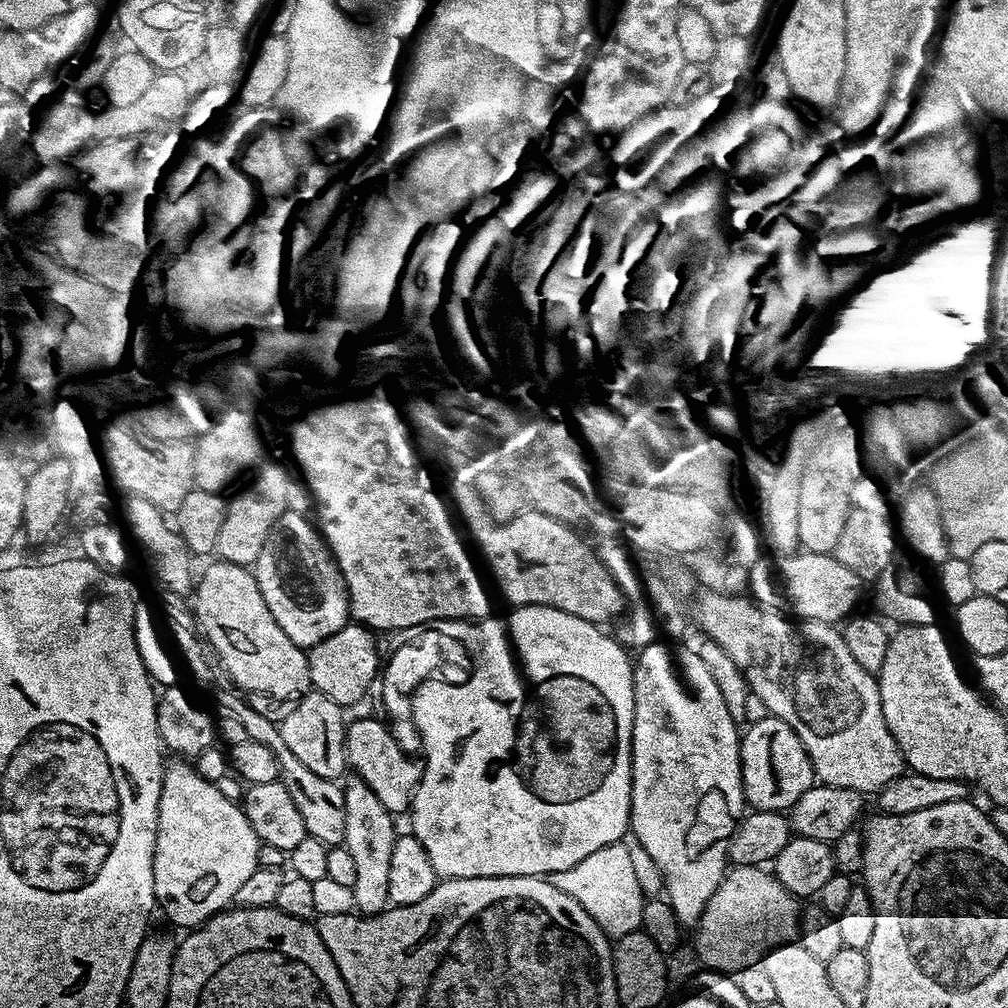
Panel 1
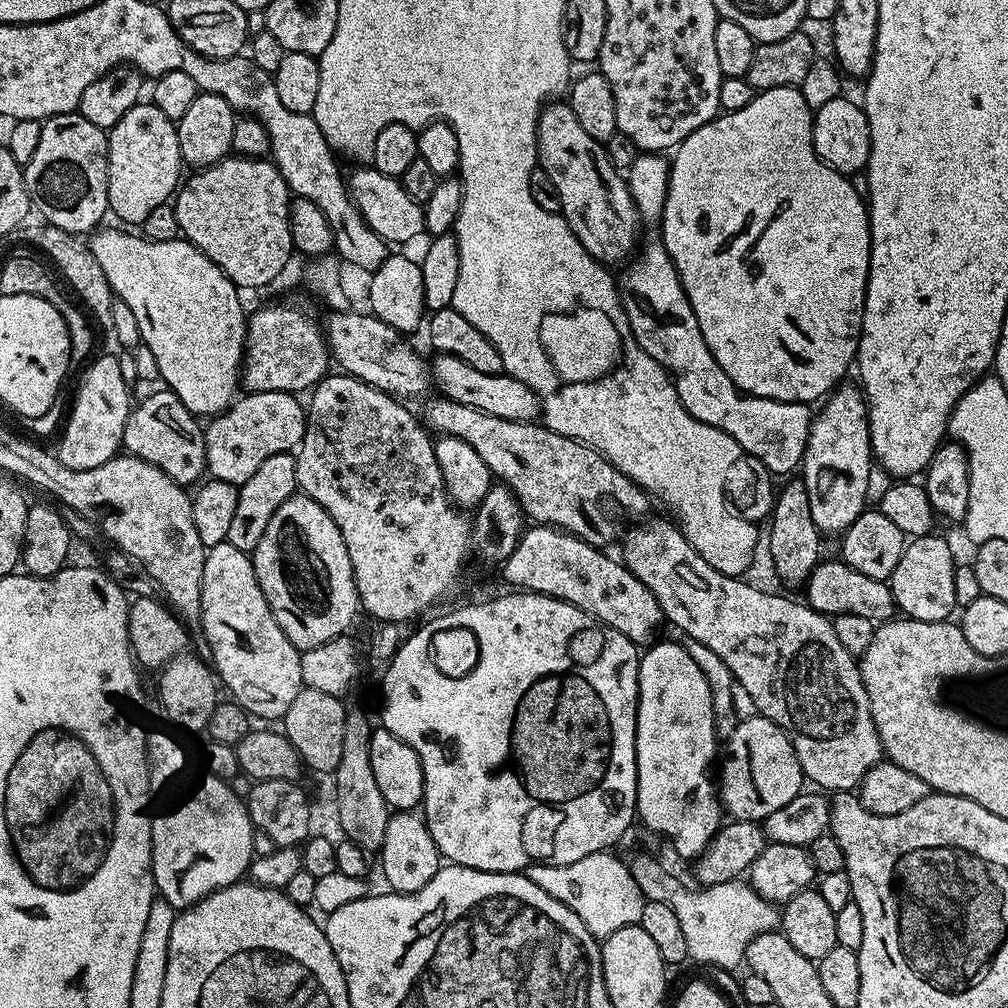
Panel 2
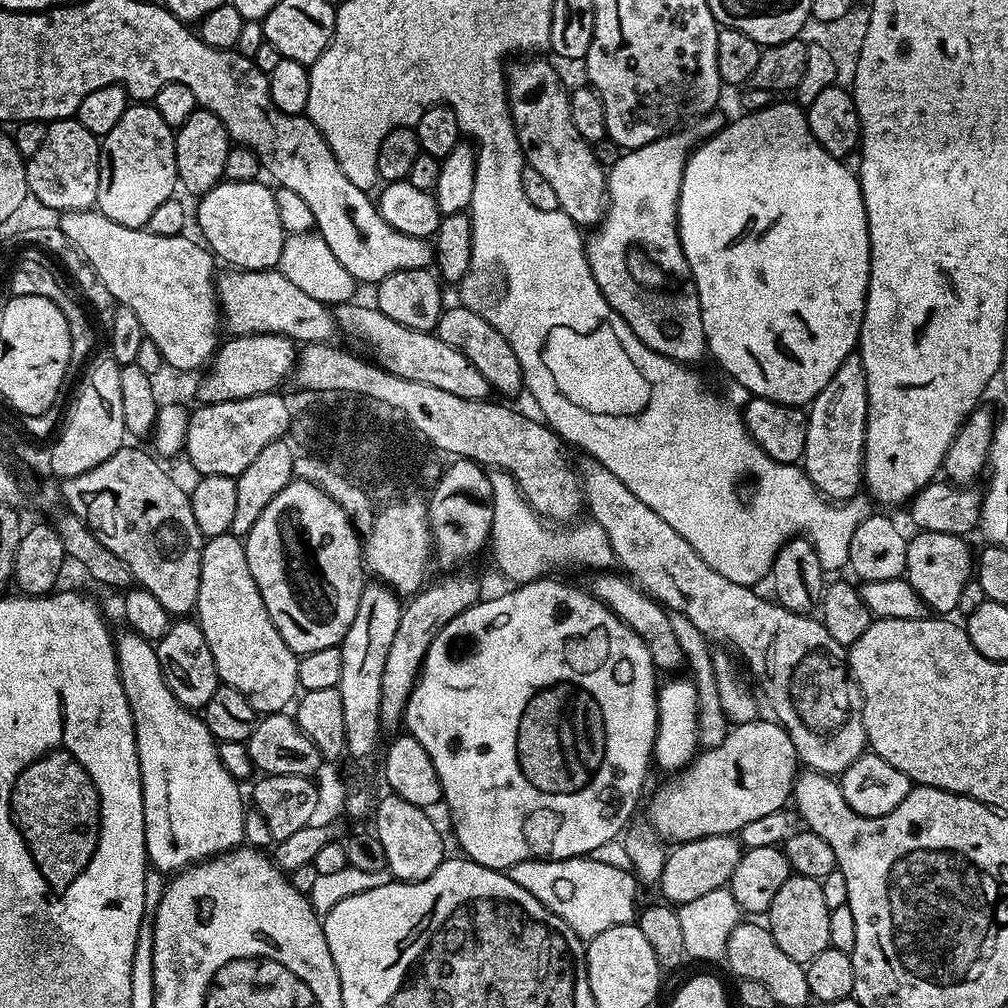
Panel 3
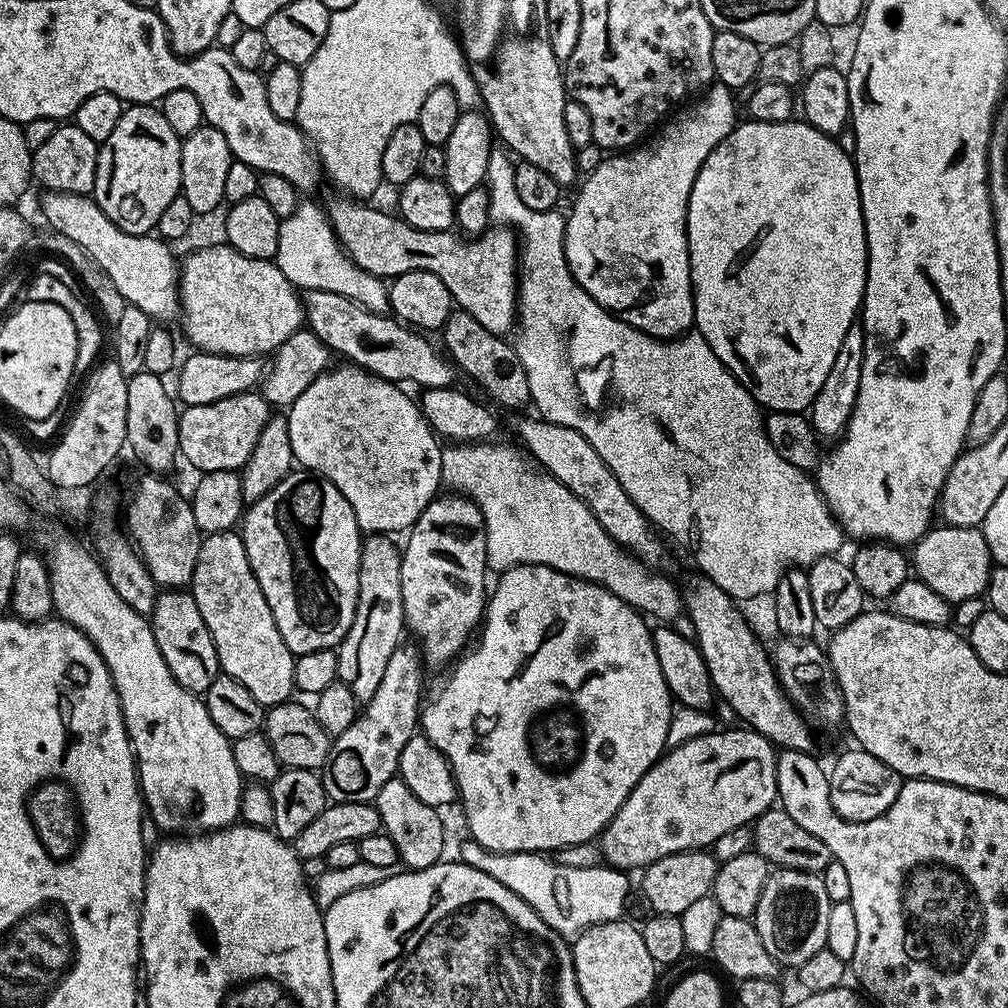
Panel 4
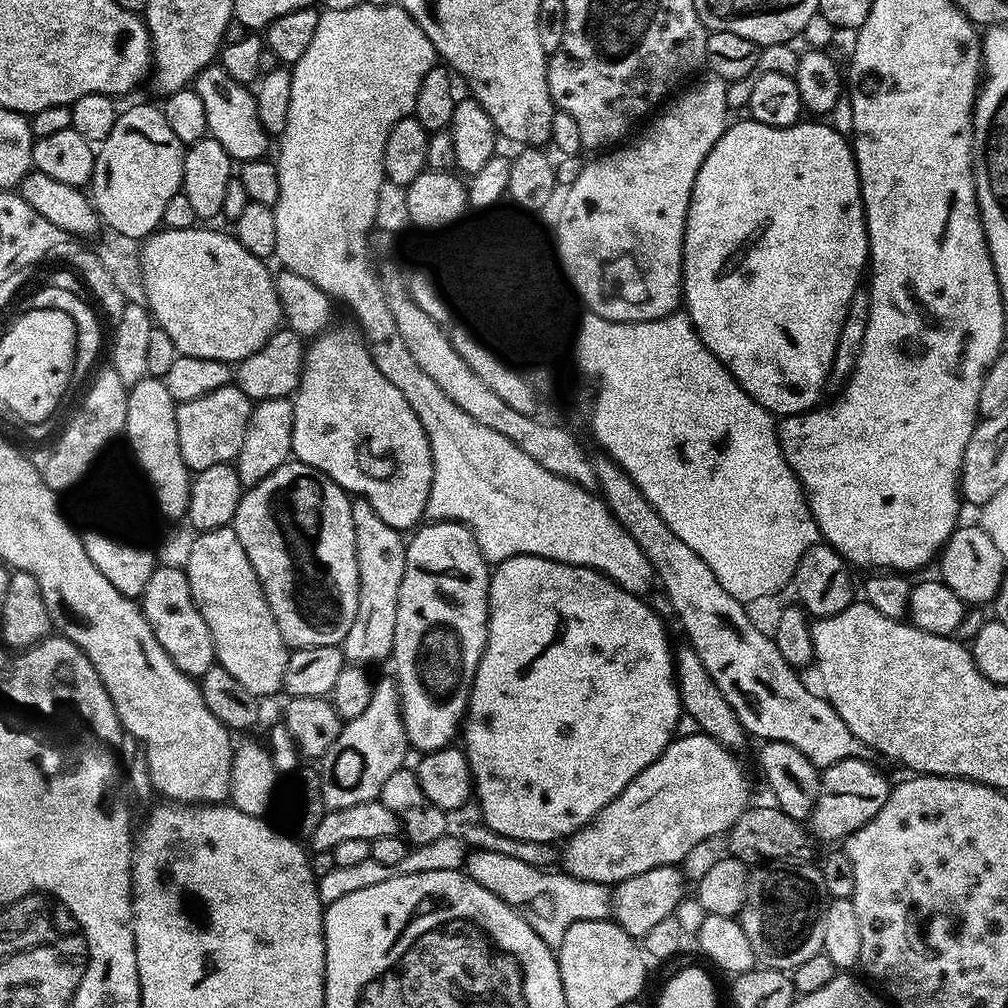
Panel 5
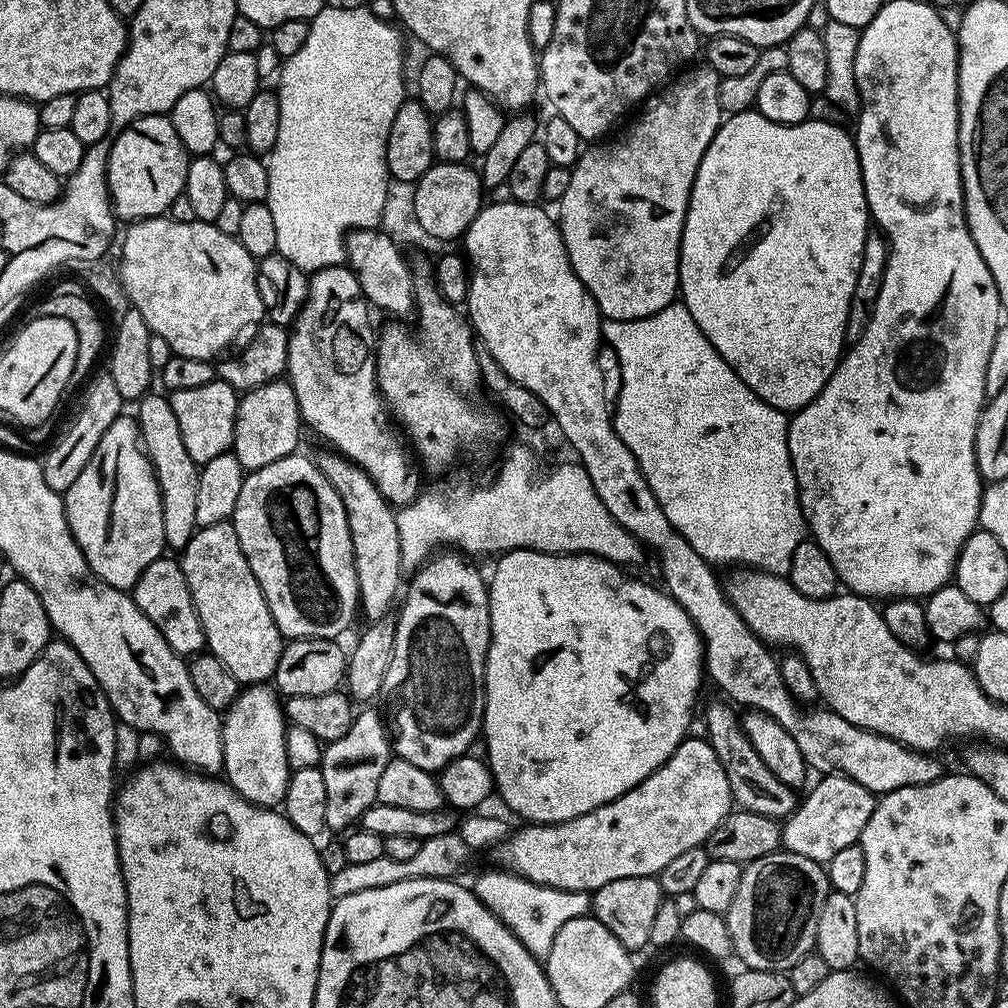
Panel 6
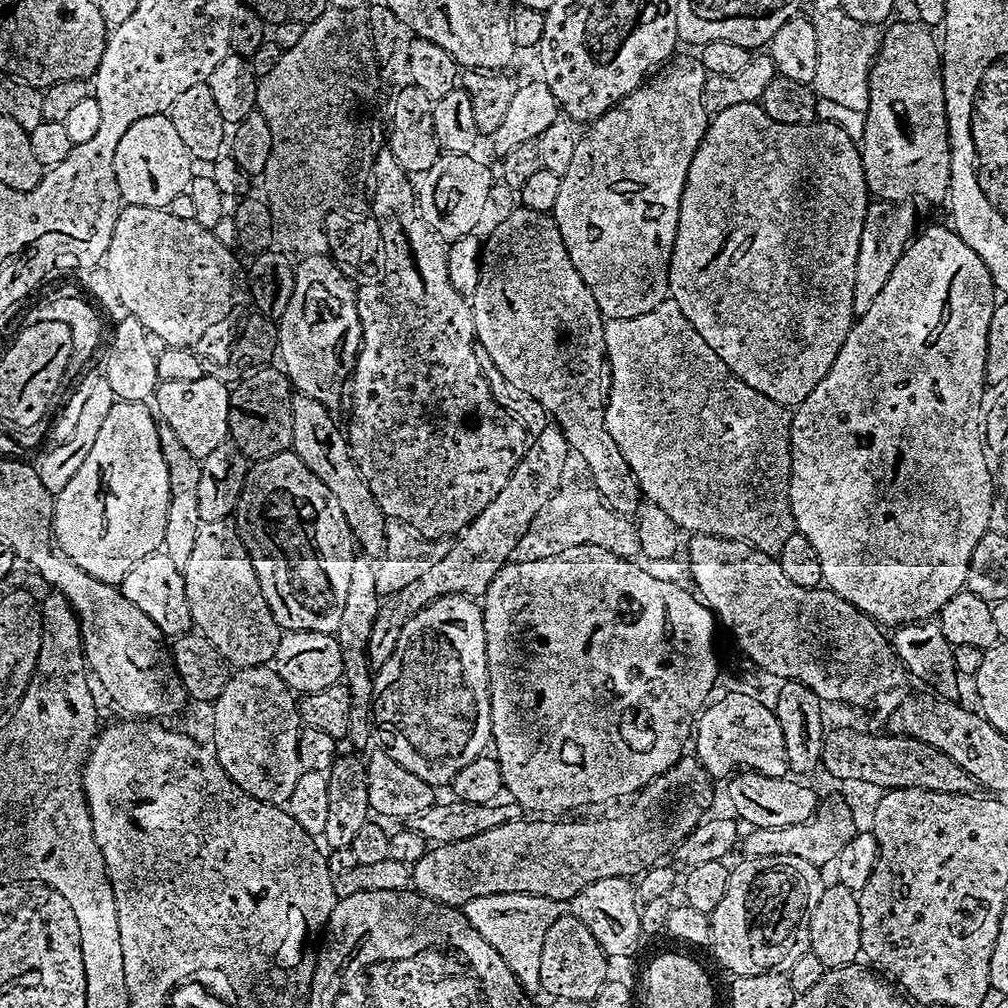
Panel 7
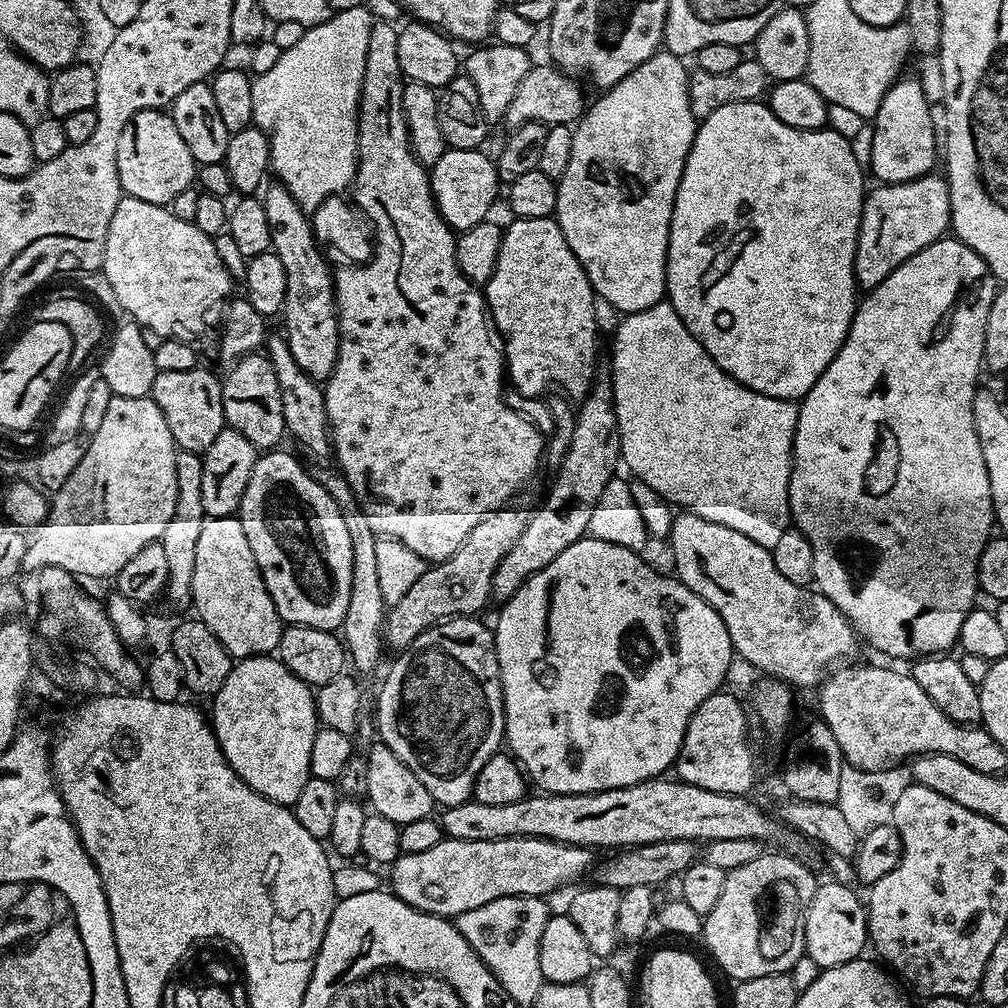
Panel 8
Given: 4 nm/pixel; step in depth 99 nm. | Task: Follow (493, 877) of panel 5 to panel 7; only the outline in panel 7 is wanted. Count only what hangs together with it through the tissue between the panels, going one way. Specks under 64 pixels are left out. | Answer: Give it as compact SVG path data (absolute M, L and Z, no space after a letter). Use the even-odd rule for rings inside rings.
M486 894L482 898L470 898L462 905L468 921L490 942L500 954L520 985L530 994L541 991L542 944L546 942L546 930L562 915L561 901L531 896L530 894Z

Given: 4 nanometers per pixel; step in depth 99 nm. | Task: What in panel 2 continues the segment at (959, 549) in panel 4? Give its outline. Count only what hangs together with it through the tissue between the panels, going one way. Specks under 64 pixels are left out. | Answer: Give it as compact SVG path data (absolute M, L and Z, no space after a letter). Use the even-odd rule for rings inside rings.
M938 534L917 536L904 545L904 553L890 581L896 607L909 620L942 622L957 611L954 598L954 574L958 560L952 557L952 548Z

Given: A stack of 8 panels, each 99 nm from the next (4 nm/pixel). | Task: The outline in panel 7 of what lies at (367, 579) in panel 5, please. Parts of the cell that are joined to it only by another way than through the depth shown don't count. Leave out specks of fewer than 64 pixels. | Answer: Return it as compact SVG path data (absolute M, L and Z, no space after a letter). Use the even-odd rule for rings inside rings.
M299 394L292 397L292 421L294 422L294 438L290 451L338 498L338 507L346 517L346 526L350 526L352 539L358 545L359 551L365 556L379 558L384 554L384 547L388 539L386 530L389 521L384 511L378 506L374 494L370 494L370 486L362 478L356 459L352 456L352 449L348 447L348 437L345 429L336 425L332 417L333 409L329 405L318 402L309 396Z

